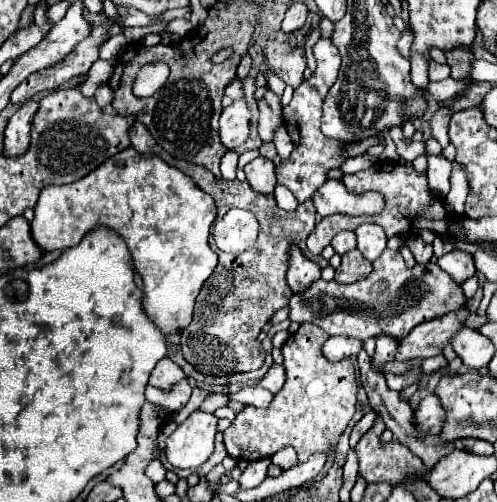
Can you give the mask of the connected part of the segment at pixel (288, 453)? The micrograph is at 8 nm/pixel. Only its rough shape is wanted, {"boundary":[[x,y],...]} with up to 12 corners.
{"boundary":[[290,447],[272,455],[272,463],[282,471],[298,465],[296,451]]}

